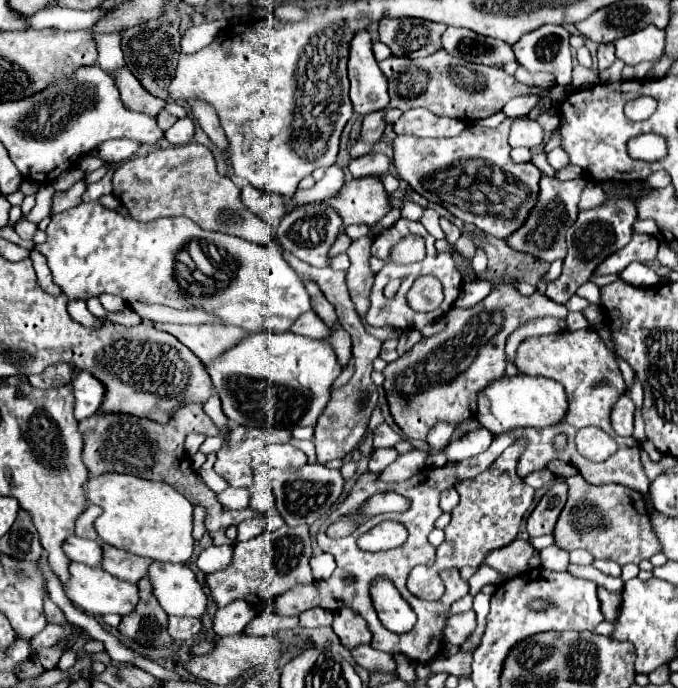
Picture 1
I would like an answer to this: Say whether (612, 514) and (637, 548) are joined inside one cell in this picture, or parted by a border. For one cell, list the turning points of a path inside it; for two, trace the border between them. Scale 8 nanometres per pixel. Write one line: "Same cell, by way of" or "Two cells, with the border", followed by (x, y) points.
Same cell, by way of (629, 530)

